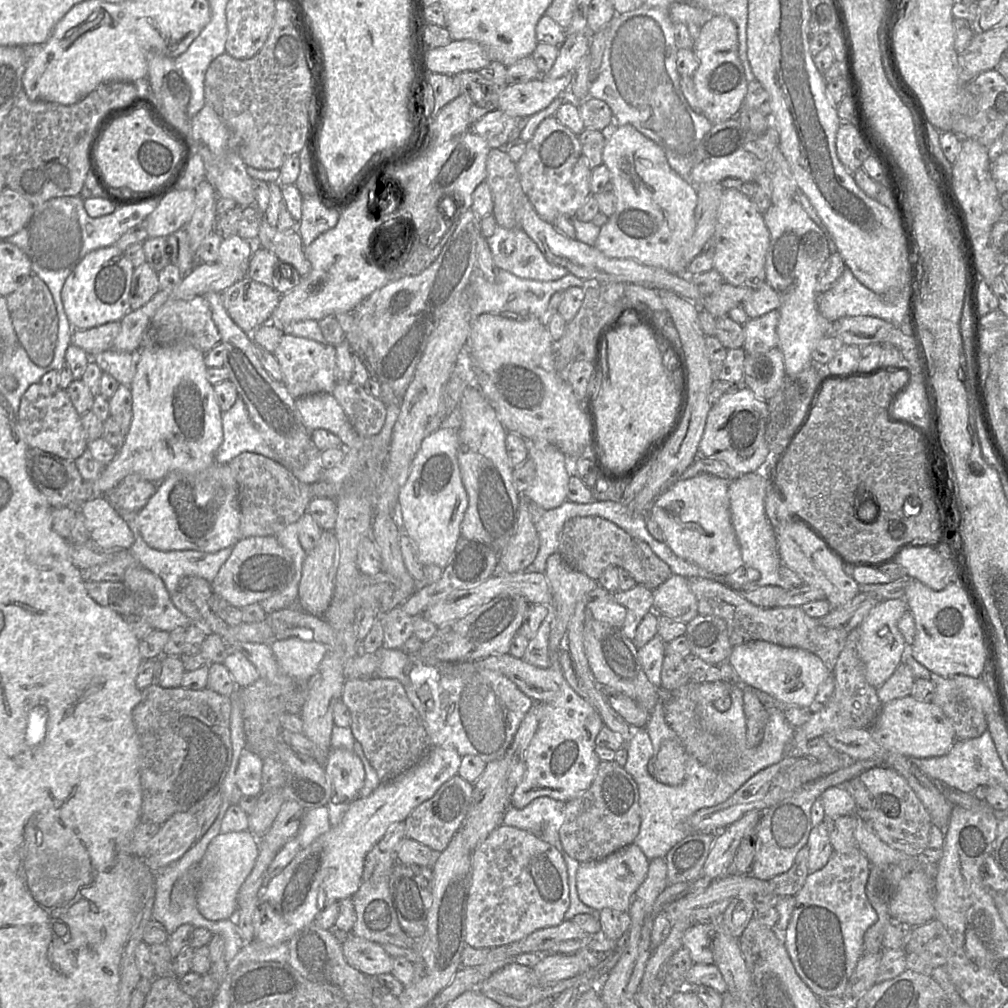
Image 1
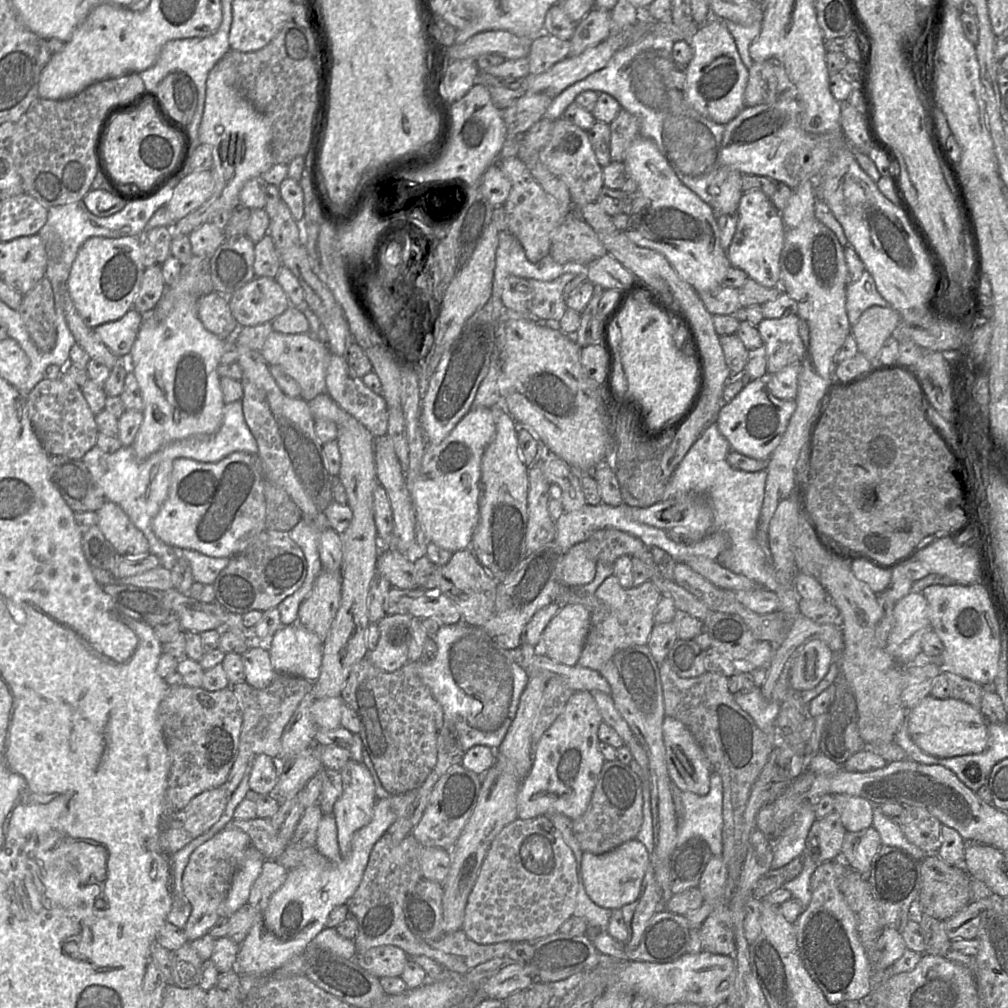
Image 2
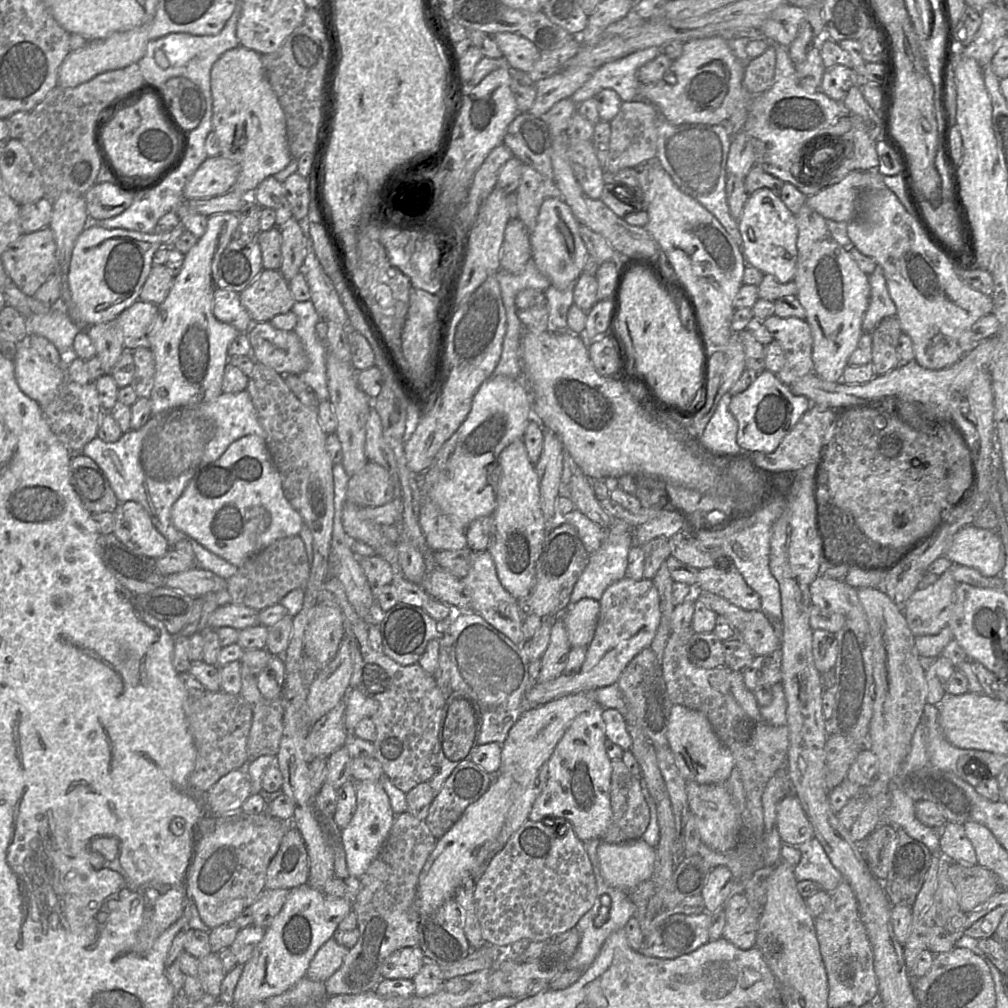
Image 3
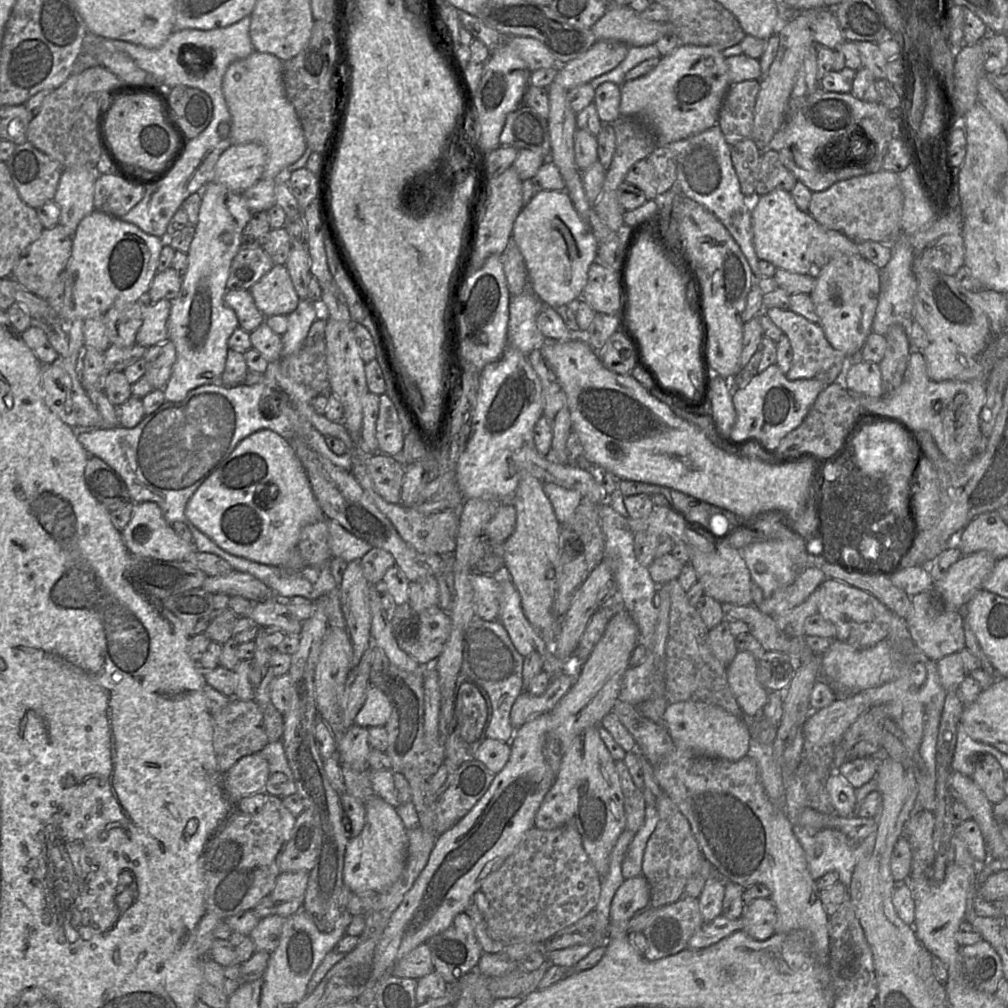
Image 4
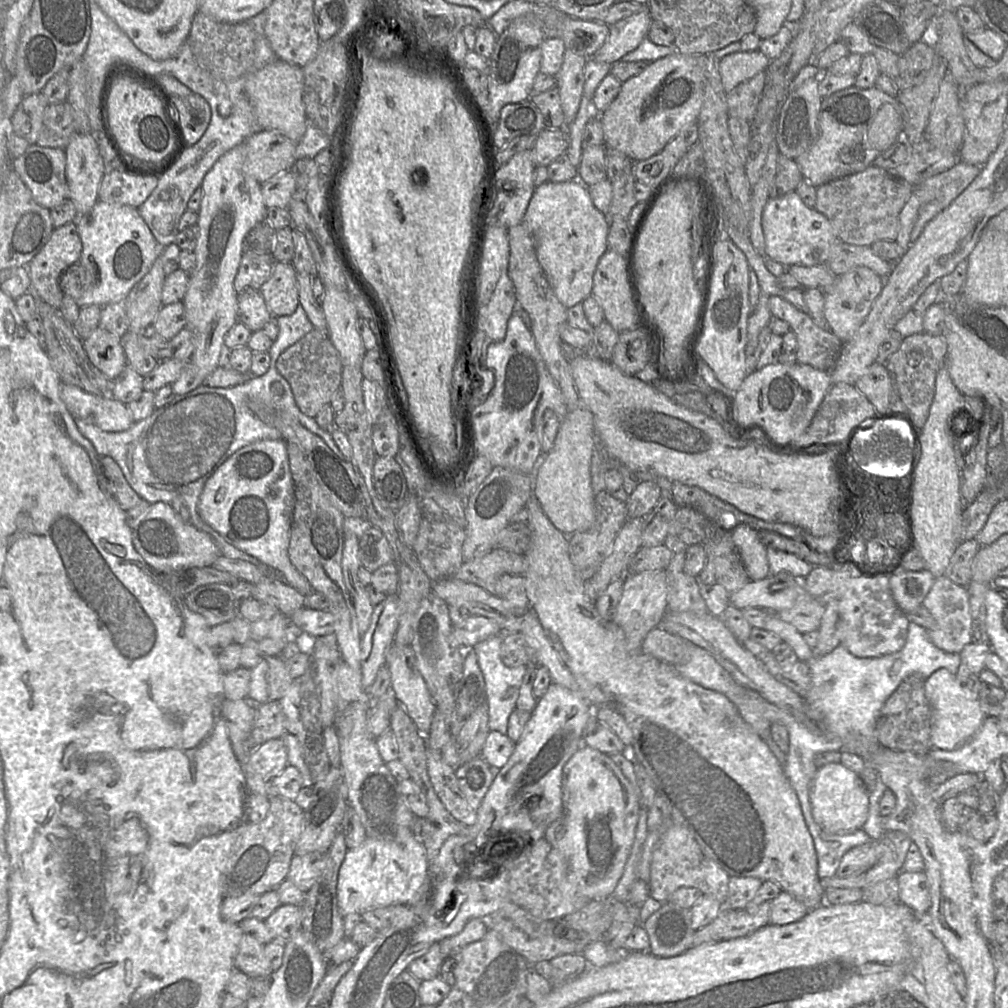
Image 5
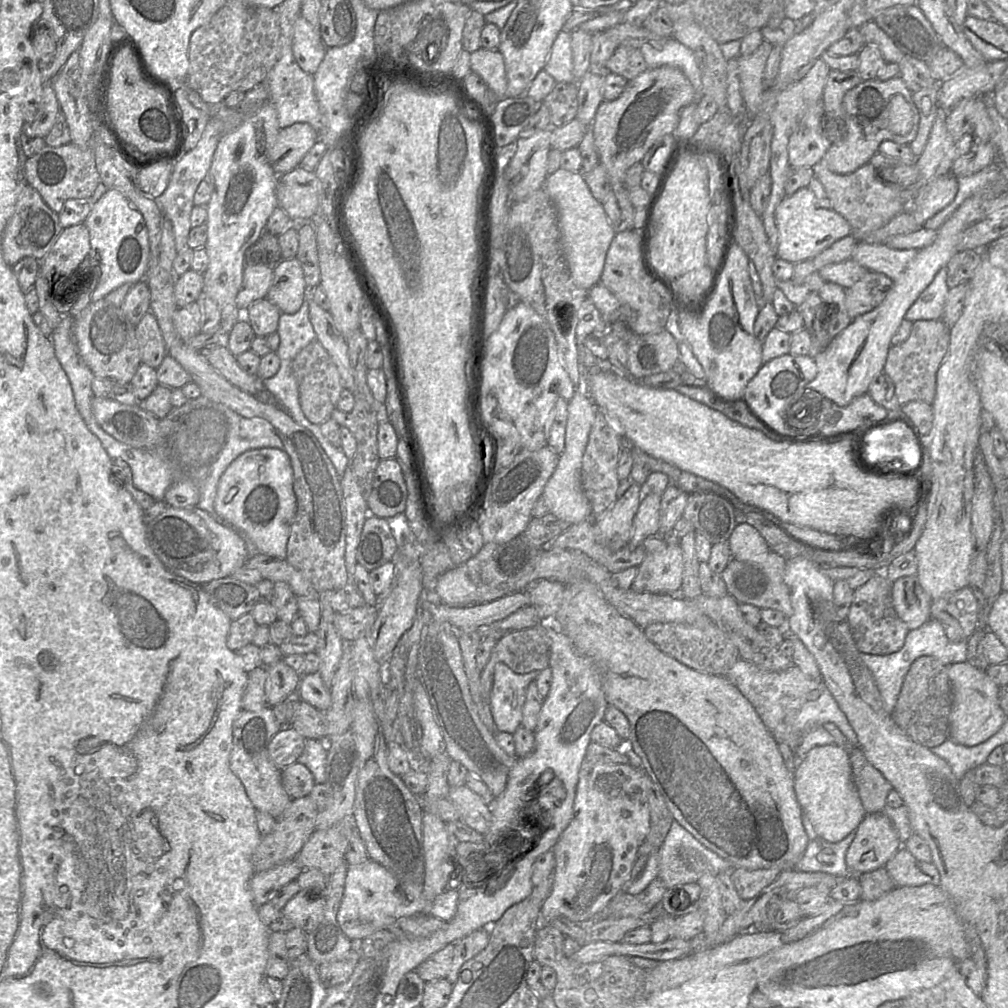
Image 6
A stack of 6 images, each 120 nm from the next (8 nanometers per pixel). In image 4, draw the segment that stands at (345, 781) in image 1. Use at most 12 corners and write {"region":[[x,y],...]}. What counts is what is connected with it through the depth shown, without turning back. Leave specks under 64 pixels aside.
{"region":[[376,794],[347,843],[343,883],[388,889],[404,869],[407,829]]}

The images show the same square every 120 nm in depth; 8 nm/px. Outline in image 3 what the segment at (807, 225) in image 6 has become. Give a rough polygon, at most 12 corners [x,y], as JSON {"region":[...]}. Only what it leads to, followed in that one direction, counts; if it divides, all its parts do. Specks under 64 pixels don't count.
{"region":[[768,188],[738,220],[747,264],[780,283],[798,261],[795,215]]}

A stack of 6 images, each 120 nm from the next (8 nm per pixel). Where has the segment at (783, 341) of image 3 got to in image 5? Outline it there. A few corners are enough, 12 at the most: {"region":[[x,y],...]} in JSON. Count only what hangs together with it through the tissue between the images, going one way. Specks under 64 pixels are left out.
{"region":[[781,296],[771,315],[796,336],[796,363],[829,372],[842,342]]}

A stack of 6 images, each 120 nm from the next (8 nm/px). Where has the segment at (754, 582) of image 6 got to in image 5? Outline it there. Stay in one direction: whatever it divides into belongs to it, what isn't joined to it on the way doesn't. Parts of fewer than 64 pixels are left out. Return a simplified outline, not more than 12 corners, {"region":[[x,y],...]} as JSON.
{"region":[[803,588],[776,615],[804,634],[819,630],[824,605]]}

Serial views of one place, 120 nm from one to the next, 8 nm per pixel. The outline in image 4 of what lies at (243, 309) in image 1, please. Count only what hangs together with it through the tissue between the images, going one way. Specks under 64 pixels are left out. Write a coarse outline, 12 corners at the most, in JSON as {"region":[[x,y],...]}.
{"region":[[285,265],[249,292],[266,318],[291,314],[300,300]]}

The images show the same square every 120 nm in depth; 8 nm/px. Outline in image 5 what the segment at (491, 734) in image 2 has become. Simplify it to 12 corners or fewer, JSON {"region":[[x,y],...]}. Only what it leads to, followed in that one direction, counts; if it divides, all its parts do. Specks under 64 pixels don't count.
{"region":[[503,634],[473,648],[486,687],[489,730],[507,735],[526,666],[508,667]]}

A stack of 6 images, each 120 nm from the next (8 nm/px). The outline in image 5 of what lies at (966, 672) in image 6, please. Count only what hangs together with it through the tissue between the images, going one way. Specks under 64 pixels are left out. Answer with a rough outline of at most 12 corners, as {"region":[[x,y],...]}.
{"region":[[946,669],[926,679],[931,749],[957,749],[987,717]]}

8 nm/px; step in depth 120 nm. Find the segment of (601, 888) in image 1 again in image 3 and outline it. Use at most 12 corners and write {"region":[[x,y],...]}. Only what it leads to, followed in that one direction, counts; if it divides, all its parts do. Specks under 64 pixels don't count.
{"region":[[639,838],[601,842],[604,880],[627,891],[651,879],[656,854]]}

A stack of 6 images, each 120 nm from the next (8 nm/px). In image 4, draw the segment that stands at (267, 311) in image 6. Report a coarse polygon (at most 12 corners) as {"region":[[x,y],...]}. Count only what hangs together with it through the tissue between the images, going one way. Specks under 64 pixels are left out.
{"region":[[227,290],[224,303],[249,333],[266,320],[249,291]]}

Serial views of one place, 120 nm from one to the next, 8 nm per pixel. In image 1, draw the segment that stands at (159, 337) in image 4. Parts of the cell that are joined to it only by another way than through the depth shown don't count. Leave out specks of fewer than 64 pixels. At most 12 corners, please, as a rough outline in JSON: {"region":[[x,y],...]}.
{"region":[[115,321],[72,333],[71,344],[92,358],[112,349],[120,328]]}

